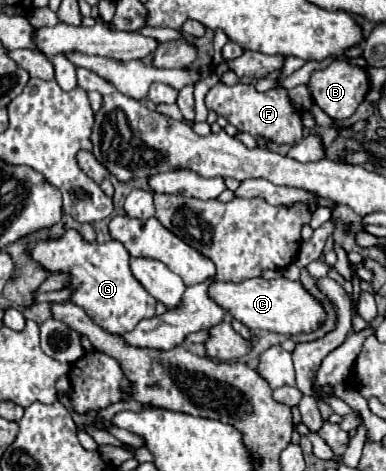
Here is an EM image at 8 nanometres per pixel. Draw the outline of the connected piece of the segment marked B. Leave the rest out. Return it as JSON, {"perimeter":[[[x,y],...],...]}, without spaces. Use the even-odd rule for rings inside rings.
{"perimeter":[[[334,61],[330,63],[326,69],[314,71],[308,83],[314,103],[332,119],[348,119],[354,115],[356,107],[364,101],[366,93],[370,91],[370,79],[368,79],[368,71],[356,65],[350,65],[346,61]]]}

